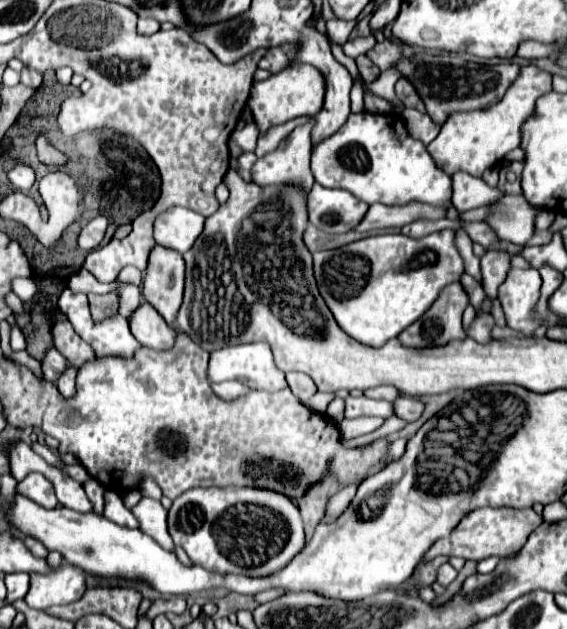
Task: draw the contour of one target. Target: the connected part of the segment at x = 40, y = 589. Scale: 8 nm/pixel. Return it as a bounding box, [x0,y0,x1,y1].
[25,565,85,609]

